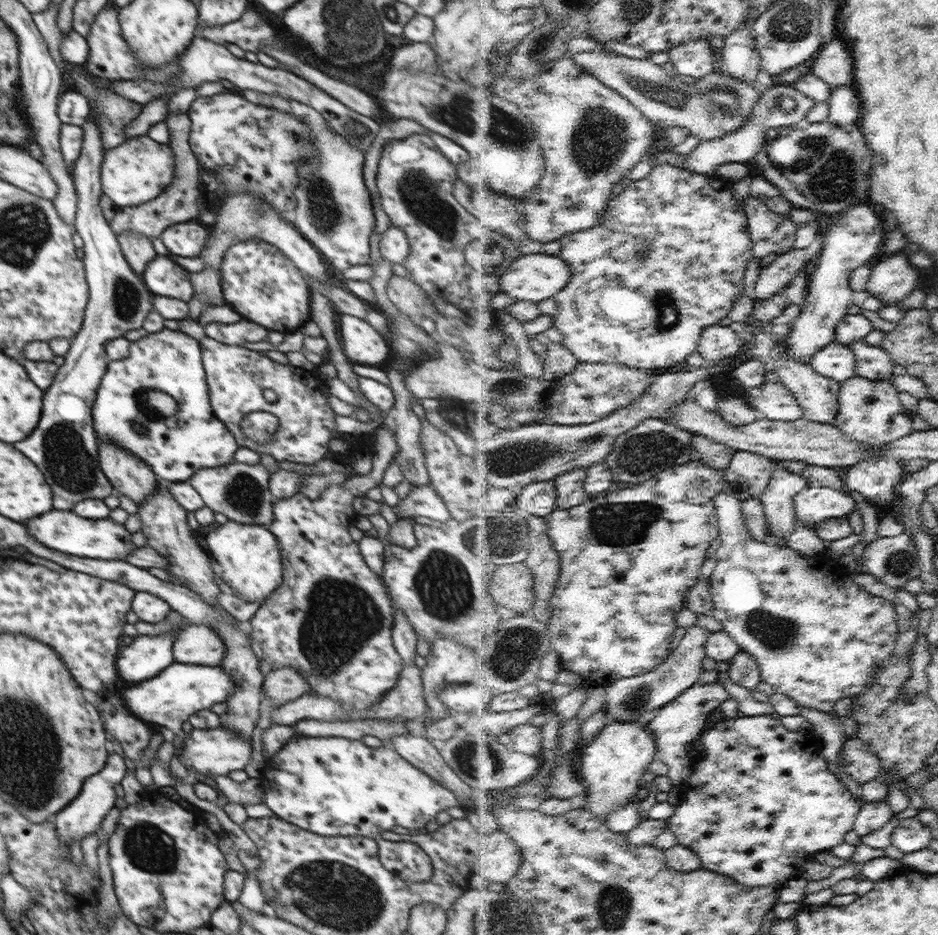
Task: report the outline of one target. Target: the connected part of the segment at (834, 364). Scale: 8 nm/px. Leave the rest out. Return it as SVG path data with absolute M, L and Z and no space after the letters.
M836 340L824 347L812 360L820 374L844 382L857 375L857 356L851 345Z

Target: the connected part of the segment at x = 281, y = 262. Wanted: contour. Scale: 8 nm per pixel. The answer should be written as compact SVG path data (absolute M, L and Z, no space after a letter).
M256 240L240 241L228 248L222 259L223 298L244 320L287 335L311 320L312 292L302 274L276 246Z

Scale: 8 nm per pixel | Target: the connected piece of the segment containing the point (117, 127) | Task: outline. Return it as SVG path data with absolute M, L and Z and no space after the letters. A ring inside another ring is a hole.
M70 71L67 75L76 91L88 100L92 116L98 118L102 147L106 150L117 149L128 139L124 135L124 128L135 122L143 105L117 96L105 88L97 88L78 72Z

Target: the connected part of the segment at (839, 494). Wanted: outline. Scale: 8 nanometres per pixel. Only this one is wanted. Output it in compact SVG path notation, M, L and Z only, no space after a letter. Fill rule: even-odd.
M832 487L809 488L797 498L798 519L813 528L819 529L828 519L849 519L856 510L858 502L844 490Z

